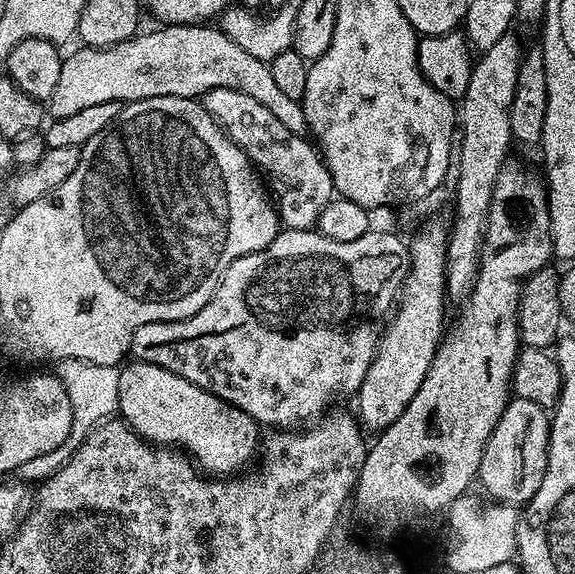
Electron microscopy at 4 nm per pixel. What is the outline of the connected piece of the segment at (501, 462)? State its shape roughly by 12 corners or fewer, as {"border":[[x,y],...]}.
{"border":[[513,397],[481,457],[491,499],[525,505],[547,471],[547,409]]}

